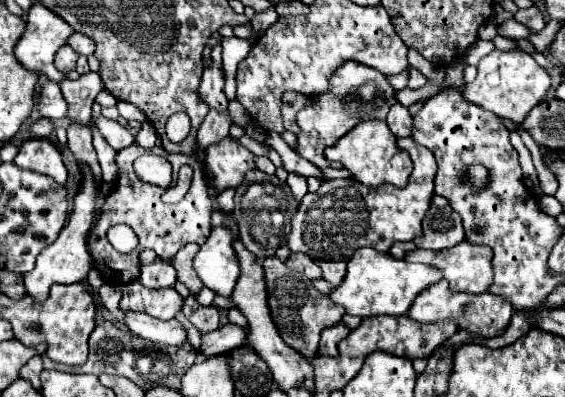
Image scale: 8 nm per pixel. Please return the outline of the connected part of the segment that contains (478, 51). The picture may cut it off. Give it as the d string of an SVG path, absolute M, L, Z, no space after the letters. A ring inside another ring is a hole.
M478 39L465 54L465 62L477 66L479 61L494 50L495 46L492 41Z

